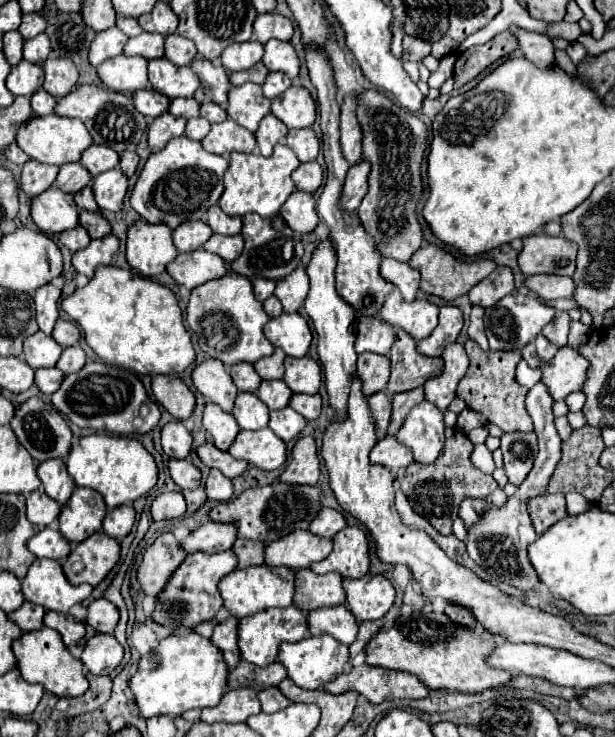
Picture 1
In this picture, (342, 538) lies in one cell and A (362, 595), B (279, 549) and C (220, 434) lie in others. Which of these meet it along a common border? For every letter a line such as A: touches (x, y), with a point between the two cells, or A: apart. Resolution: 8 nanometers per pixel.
A: touches (356, 578)
B: touches (326, 556)
C: apart

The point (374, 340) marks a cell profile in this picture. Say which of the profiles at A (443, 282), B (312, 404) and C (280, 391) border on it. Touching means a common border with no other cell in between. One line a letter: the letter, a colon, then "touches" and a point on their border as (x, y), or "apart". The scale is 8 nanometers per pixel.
A: apart
B: apart
C: apart

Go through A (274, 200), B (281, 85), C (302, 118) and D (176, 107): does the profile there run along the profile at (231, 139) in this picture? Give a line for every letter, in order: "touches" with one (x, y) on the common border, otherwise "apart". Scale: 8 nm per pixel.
A: touches (241, 152)
B: apart
C: apart
D: apart

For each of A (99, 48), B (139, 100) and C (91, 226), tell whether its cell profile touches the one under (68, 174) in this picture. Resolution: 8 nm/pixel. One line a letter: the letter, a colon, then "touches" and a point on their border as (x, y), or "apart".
A: apart
B: apart
C: apart

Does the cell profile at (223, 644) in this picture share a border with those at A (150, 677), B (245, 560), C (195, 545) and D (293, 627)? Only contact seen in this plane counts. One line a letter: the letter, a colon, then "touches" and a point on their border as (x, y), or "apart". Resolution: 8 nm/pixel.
A: touches (220, 653)
B: apart
C: apart
D: touches (237, 640)

